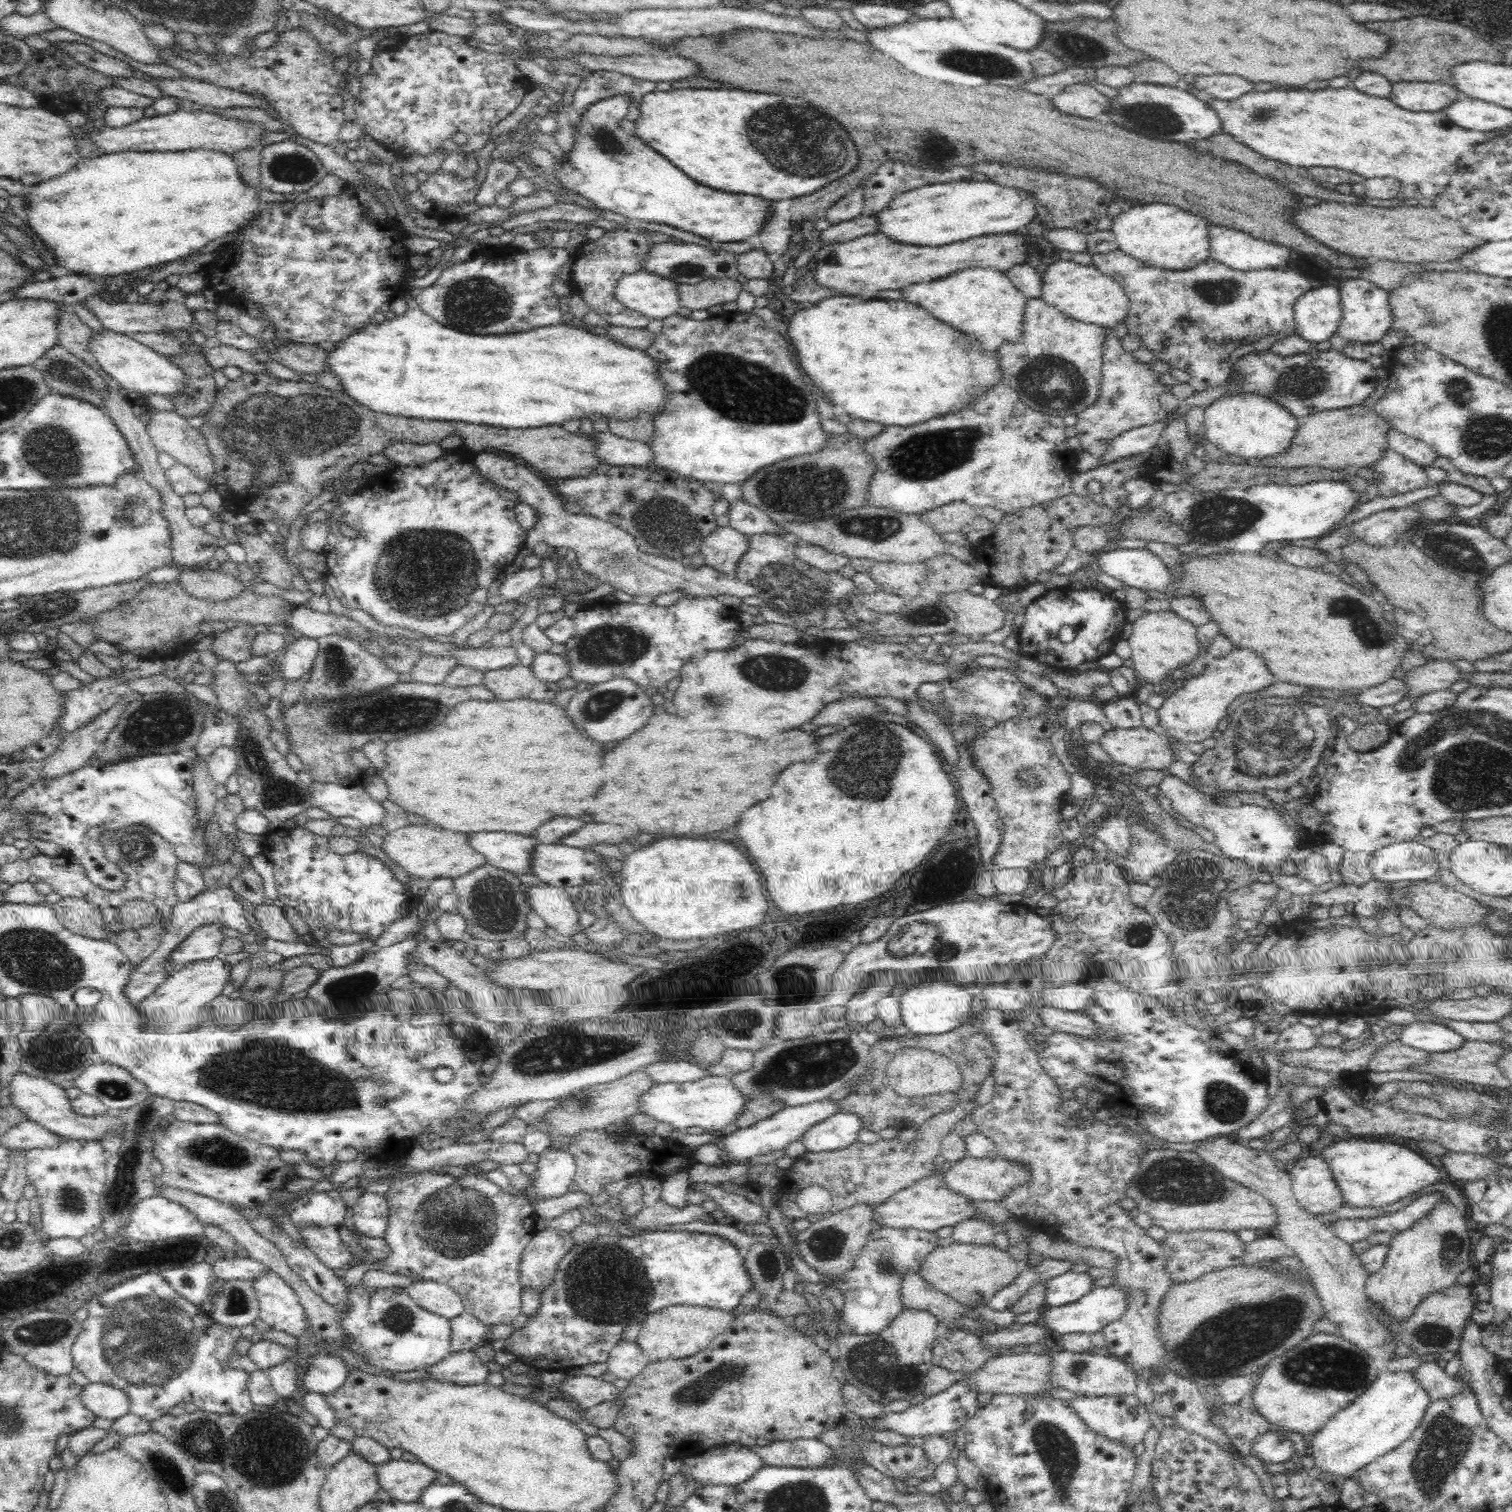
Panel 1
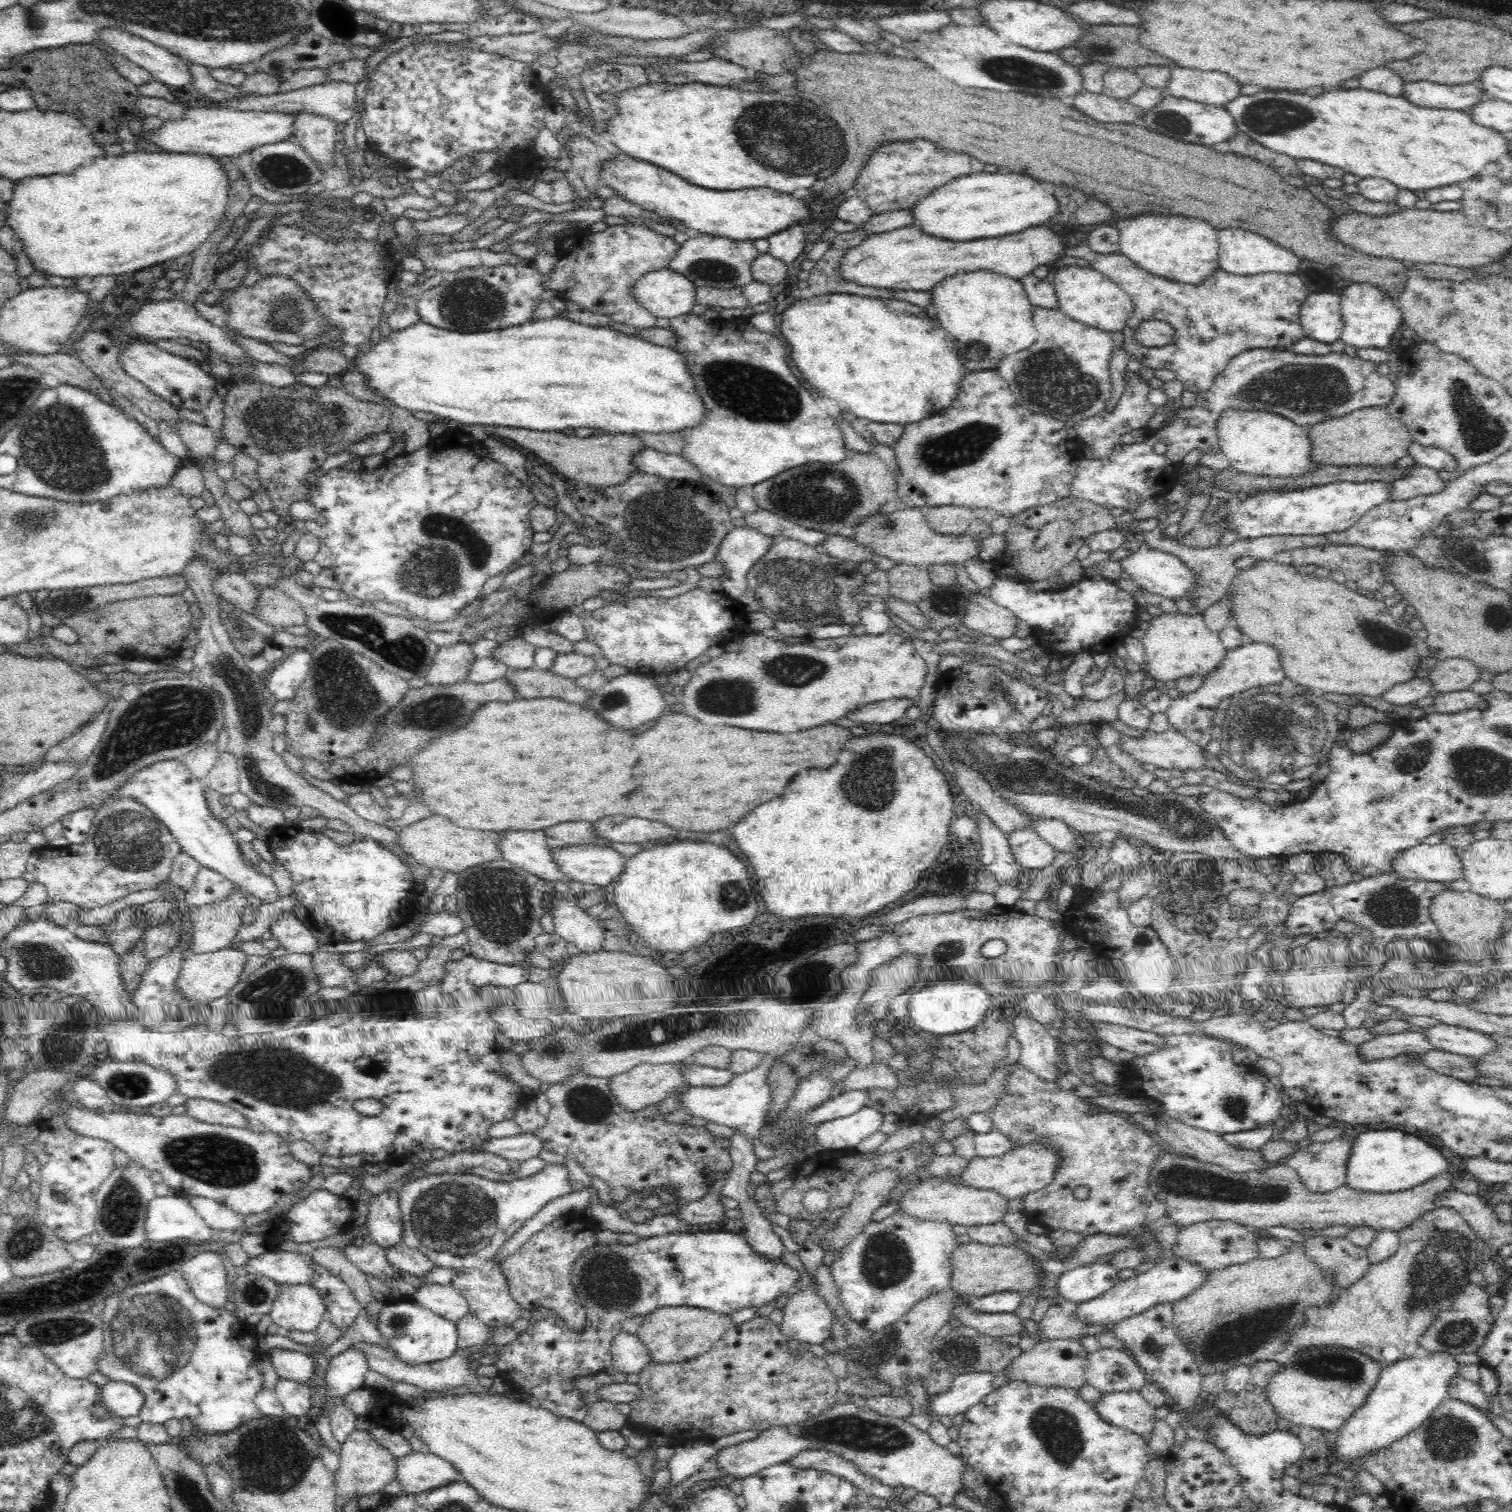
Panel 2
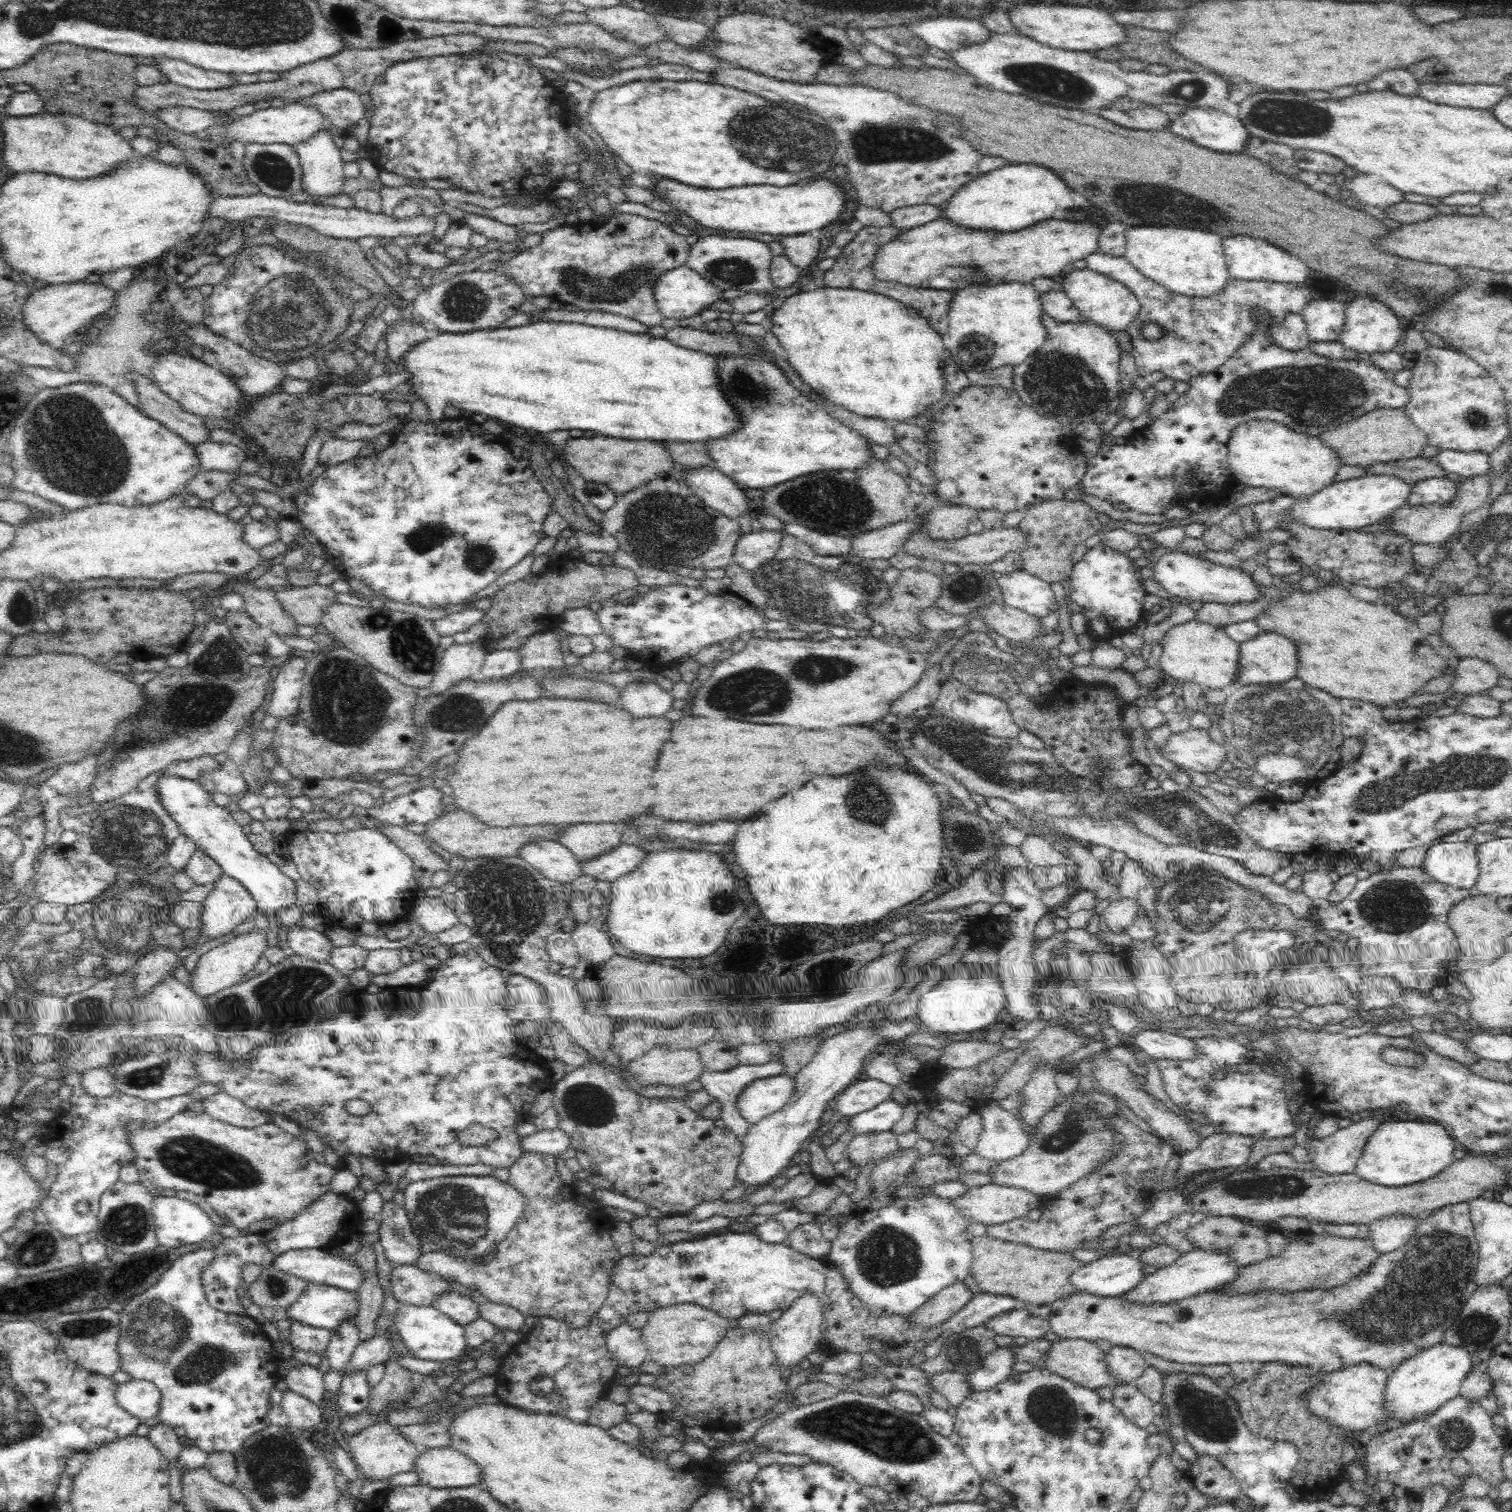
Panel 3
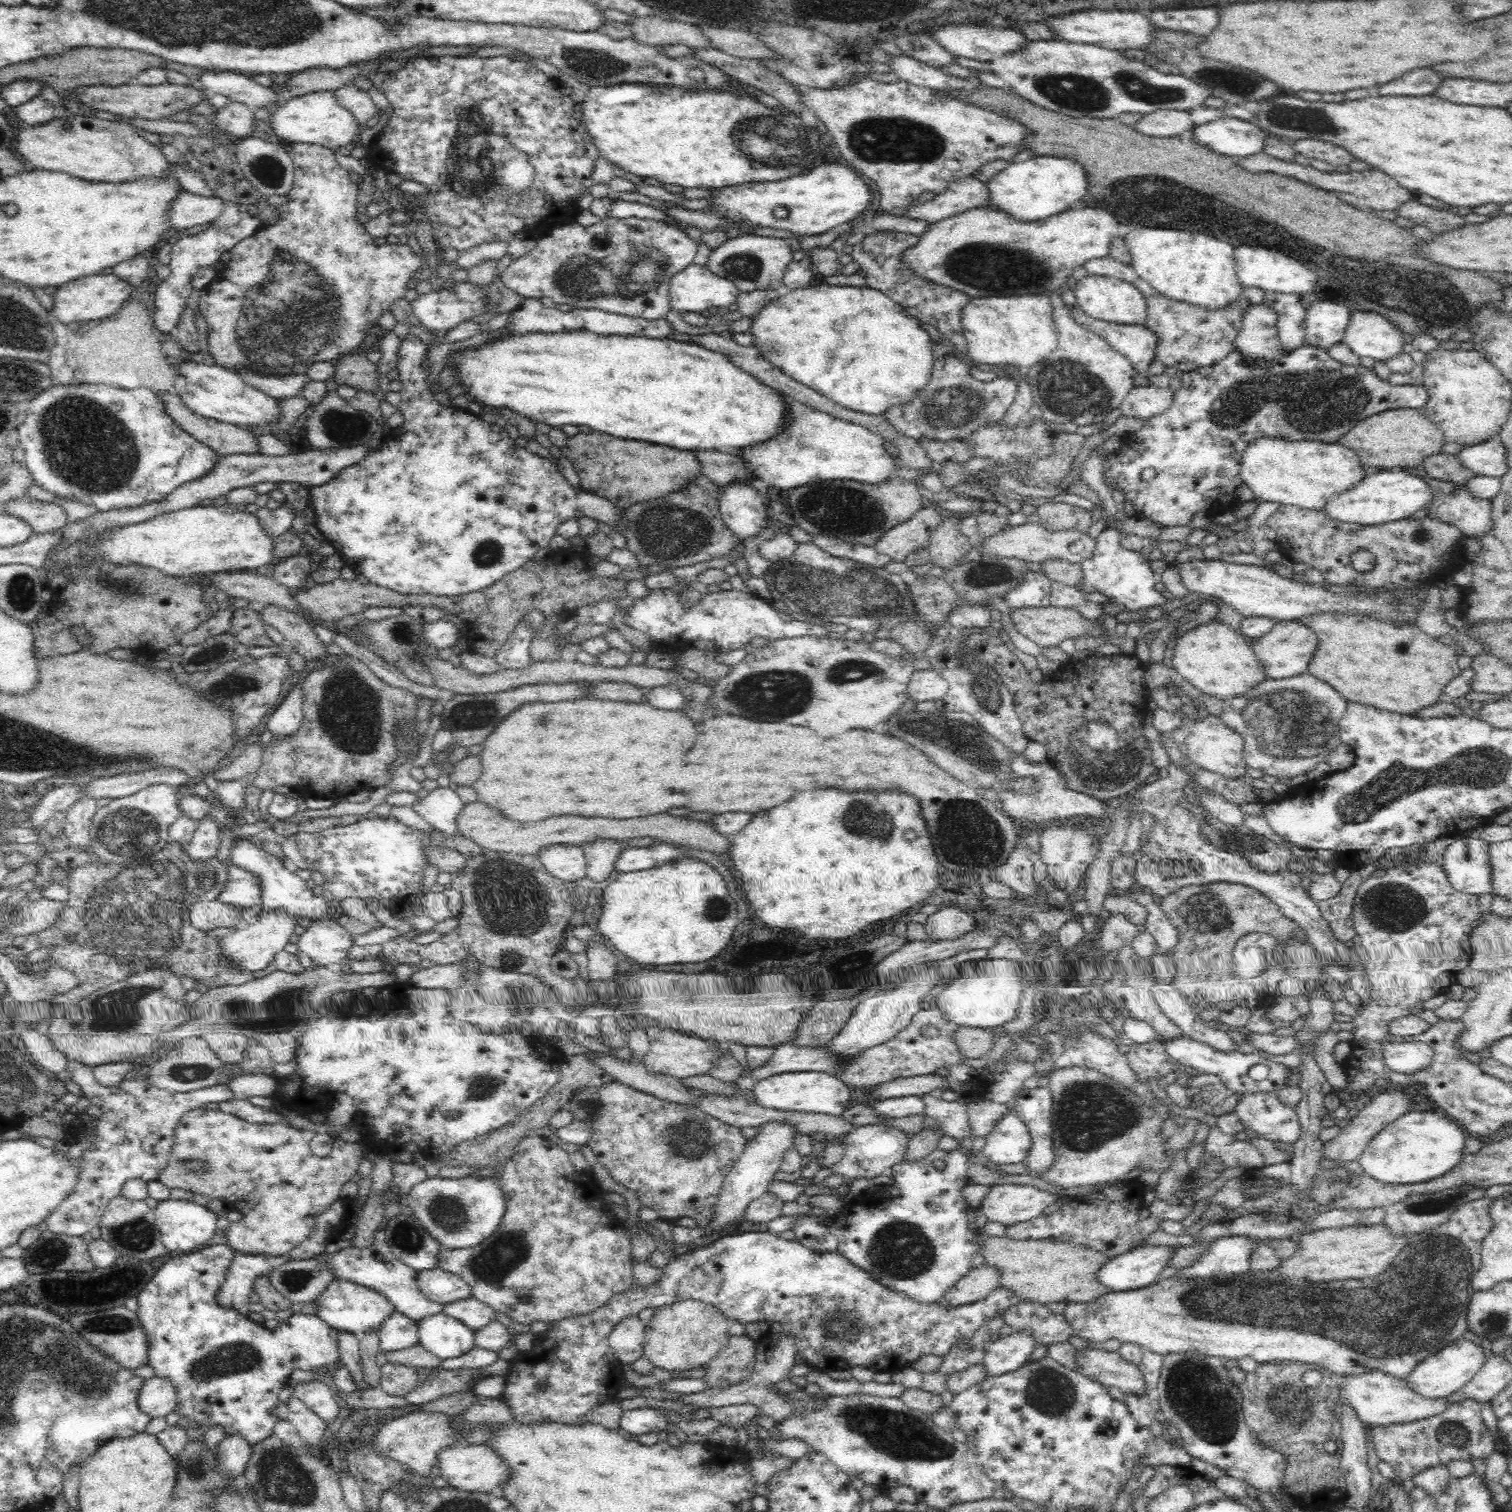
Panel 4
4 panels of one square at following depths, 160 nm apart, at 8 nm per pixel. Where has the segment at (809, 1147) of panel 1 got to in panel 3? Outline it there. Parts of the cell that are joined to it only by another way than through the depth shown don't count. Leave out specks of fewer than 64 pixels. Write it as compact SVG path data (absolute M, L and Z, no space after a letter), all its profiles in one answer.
M888 1098L866 1112L848 1117L846 1131L852 1136L888 1132L900 1120L903 1106Z

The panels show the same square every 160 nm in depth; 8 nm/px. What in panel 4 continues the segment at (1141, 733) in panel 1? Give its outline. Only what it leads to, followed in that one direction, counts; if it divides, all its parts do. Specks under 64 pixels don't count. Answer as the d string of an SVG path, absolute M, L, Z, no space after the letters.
M1208 715L1202 720L1196 720L1181 746L1186 760L1196 768L1200 767L1227 779L1240 779L1246 773L1246 763L1242 759L1243 739L1235 730L1224 724L1221 717Z

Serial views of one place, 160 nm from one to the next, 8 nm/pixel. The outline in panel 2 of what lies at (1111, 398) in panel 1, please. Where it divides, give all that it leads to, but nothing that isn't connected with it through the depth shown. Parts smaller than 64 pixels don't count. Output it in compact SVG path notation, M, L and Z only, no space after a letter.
M1125 371L1123 374L1125 380L1124 390L1122 396L1117 401L1113 409L1108 412L1100 412L1078 420L1073 426L1076 432L1076 439L1086 444L1092 452L1092 457L1096 460L1102 460L1110 454L1113 450L1120 445L1121 437L1128 432L1136 429L1141 429L1149 426L1149 420L1158 414L1166 414L1168 412L1167 406L1155 406L1148 401L1148 394L1150 394L1151 387L1147 379L1141 378L1137 373Z

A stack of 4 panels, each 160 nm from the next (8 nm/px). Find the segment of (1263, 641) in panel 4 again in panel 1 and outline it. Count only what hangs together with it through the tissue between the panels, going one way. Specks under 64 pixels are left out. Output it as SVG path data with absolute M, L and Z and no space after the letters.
M1234 649L1230 654L1208 664L1199 676L1190 676L1182 685L1172 687L1172 695L1158 708L1158 720L1164 735L1188 746L1212 738L1230 704L1249 693L1258 693L1274 683L1260 656L1248 649Z

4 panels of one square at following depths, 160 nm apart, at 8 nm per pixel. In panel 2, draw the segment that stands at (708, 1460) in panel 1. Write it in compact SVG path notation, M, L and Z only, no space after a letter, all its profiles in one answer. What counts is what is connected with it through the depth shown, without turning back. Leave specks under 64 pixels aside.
M836 1402L831 1409L825 1410L821 1415L808 1419L806 1422L801 1422L799 1425L763 1430L754 1440L740 1442L716 1451L712 1464L724 1475L733 1476L735 1479L745 1479L769 1466L786 1463L789 1458L792 1458L792 1455L798 1454L802 1450L820 1448L835 1452L838 1456L842 1455L842 1458L859 1466L864 1474L878 1478L880 1482L892 1488L904 1486L904 1488L916 1488L919 1493L931 1494L938 1502L941 1502L942 1507L952 1505L954 1494L958 1490L963 1490L960 1478L962 1478L965 1462L960 1456L954 1457L947 1448L937 1446L927 1432L916 1429L904 1419L876 1414L868 1408L860 1410L852 1403Z

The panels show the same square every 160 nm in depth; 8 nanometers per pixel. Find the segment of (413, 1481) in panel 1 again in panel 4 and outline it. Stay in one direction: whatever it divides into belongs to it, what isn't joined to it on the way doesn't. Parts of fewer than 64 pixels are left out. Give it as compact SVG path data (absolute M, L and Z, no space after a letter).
M455 1444L450 1446L436 1454L434 1467L439 1469L438 1477L441 1477L448 1486L466 1492L498 1493L508 1478L508 1465L491 1448L482 1445Z

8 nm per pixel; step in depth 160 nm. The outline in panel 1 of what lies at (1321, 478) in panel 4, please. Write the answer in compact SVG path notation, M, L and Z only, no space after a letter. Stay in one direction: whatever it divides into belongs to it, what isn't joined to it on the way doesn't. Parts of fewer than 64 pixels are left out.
M1259 392L1226 394L1206 405L1203 415L1203 441L1208 441L1225 454L1257 460L1286 450L1300 423L1299 417L1288 412L1279 402L1274 402Z

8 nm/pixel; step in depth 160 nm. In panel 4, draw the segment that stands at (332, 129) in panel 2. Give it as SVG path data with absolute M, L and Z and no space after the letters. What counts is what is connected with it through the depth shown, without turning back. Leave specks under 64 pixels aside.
M293 143L287 146L295 168L294 186L288 192L288 202L279 206L278 216L280 220L274 226L260 228L253 236L246 238L240 244L236 244L231 250L230 262L224 267L224 271L218 274L217 279L211 281L199 293L199 312L208 325L208 343L210 343L210 354L213 356L214 364L220 365L224 369L232 369L234 366L245 366L254 372L284 376L292 374L302 374L310 364L318 361L334 361L340 354L346 354L358 345L370 334L370 322L375 322L380 318L384 310L388 310L390 302L396 298L404 297L406 283L414 277L417 272L428 267L427 258L418 255L407 245L384 244L377 246L370 234L357 224L356 196L359 186L350 181L346 172L337 161L337 156L333 149L321 144Z

